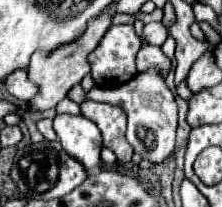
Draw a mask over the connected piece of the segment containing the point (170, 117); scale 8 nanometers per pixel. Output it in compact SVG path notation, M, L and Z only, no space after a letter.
M148 69L144 73L138 73L128 83L122 83L116 87L108 87L108 89L92 87L88 91L88 99L116 105L128 115L126 139L134 147L134 153L140 153L142 159L152 161L152 167L158 167L168 161L176 143L178 103L176 103L176 93L166 85L158 69Z

